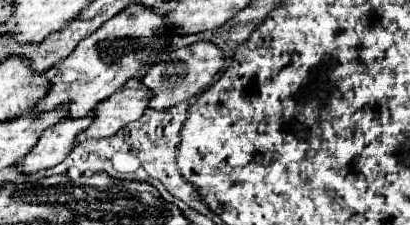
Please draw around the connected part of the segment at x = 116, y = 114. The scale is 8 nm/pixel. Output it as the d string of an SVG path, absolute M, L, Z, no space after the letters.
M123 87L115 91L111 99L105 99L103 103L99 103L99 107L95 107L95 121L89 125L89 129L85 129L77 137L77 143L89 137L101 139L115 135L127 123L141 119L149 101L151 101L151 91L147 91L147 87L141 89Z

